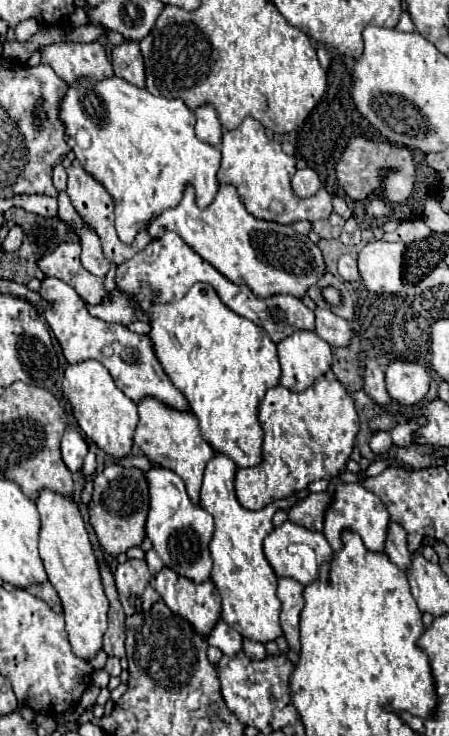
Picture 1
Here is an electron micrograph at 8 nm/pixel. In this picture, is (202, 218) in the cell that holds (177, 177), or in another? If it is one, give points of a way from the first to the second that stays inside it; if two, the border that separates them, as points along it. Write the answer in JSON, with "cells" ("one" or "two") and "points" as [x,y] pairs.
{"cells":"two","points":[[165,210],[176,207],[179,204],[186,184],[193,185],[196,193],[196,202],[200,208],[208,207],[213,202],[214,196],[218,191]]}

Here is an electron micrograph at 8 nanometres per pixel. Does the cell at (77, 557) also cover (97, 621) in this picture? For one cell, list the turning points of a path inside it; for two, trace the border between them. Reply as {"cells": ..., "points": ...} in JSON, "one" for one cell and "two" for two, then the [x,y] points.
{"cells":"one","points":[[81,591]]}

